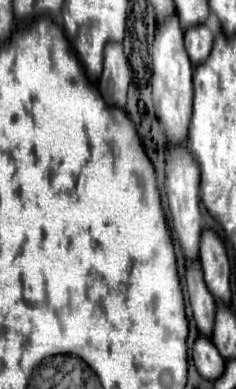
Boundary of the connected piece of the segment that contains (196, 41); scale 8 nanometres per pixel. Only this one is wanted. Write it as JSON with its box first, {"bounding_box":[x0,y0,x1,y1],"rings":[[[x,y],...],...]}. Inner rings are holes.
{"bounding_box":[186,24,214,64],"rings":[[[200,24],[200,26],[192,26],[186,30],[186,52],[192,64],[200,64],[204,62],[204,58],[208,58],[210,50],[212,50],[212,40],[214,40],[214,34],[208,26]]]}

